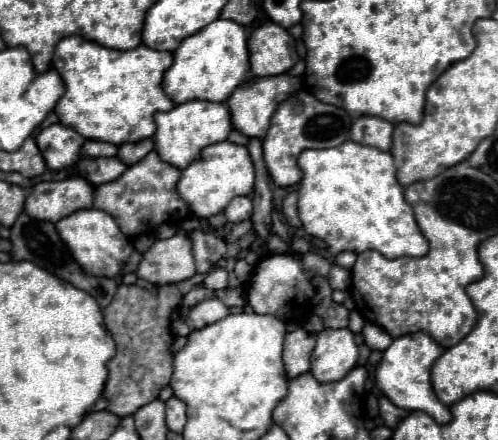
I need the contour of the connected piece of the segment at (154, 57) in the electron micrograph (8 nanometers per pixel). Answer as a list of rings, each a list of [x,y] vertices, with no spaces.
[[[81,36],[63,38],[51,60],[51,68],[57,70],[65,84],[65,94],[55,106],[59,122],[75,128],[83,138],[115,146],[151,138],[155,134],[153,114],[173,108],[173,102],[161,88],[163,72],[171,64],[171,52],[157,52],[145,44],[133,50],[111,50]]]

